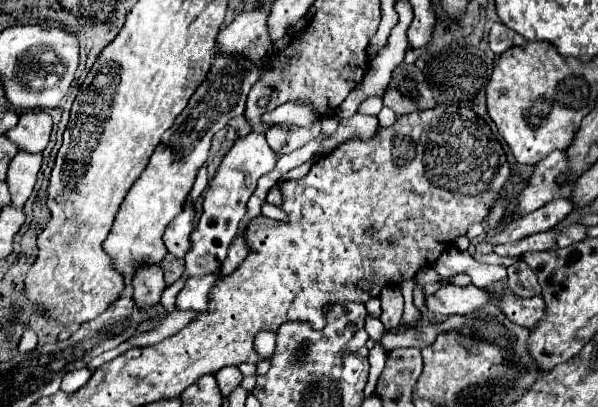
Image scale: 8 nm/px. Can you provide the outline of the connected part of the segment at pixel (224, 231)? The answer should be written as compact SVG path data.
M249 132L239 136L233 148L225 154L203 202L203 216L195 230L191 232L191 250L185 254L187 274L189 276L209 276L215 274L223 258L227 256L227 246L237 234L237 226L247 212L247 200L257 188L259 176L271 172L277 166L277 154L267 146L263 132Z

